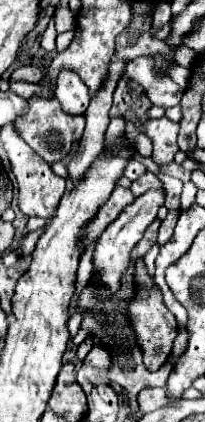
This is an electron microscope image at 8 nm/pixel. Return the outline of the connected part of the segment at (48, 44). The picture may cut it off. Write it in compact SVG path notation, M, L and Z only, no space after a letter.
M51 18L47 30L45 30L43 38L41 38L41 48L43 48L45 52L53 52L53 50L55 50L55 38L57 38L57 32L55 32L55 20Z

